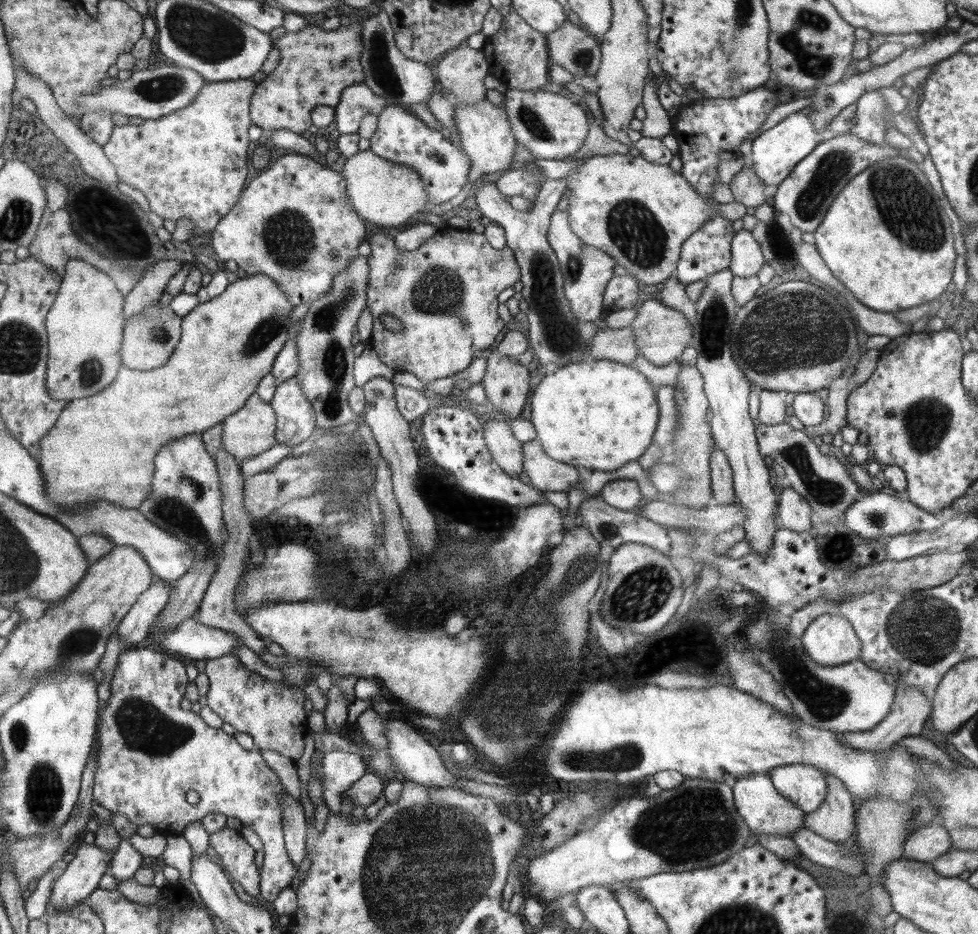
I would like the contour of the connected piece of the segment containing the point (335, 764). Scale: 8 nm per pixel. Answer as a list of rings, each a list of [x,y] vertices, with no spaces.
[[[334,750],[324,754],[324,779],[321,780],[321,784],[328,808],[334,812],[340,811],[342,792],[346,792],[366,773],[364,766],[363,758],[356,753]]]

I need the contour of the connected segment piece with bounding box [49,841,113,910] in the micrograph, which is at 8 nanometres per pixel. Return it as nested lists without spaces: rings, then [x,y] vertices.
[[[80,841],[75,849],[74,860],[68,863],[68,868],[51,890],[49,904],[57,910],[78,906],[99,888],[99,882],[113,858],[113,852],[103,852],[95,843]]]

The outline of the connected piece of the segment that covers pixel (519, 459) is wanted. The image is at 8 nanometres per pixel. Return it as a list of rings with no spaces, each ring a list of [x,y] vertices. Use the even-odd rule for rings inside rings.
[[[490,418],[483,423],[484,439],[493,459],[502,467],[502,470],[509,475],[517,476],[524,472],[523,444],[517,440],[512,433],[510,425],[506,421]]]

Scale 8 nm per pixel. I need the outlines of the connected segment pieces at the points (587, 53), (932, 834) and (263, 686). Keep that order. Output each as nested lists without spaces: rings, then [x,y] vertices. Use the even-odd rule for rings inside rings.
[[[568,19],[561,28],[546,35],[551,63],[566,68],[575,78],[594,76],[601,63],[601,48],[596,39]]]
[[[936,822],[924,823],[904,841],[903,858],[931,864],[950,849],[949,831]]]
[[[224,655],[206,662],[209,690],[206,694],[208,708],[223,722],[253,738],[260,750],[276,750],[280,756],[297,763],[304,752],[304,738],[308,734],[305,694],[301,687],[287,687],[245,668],[238,657]]]

